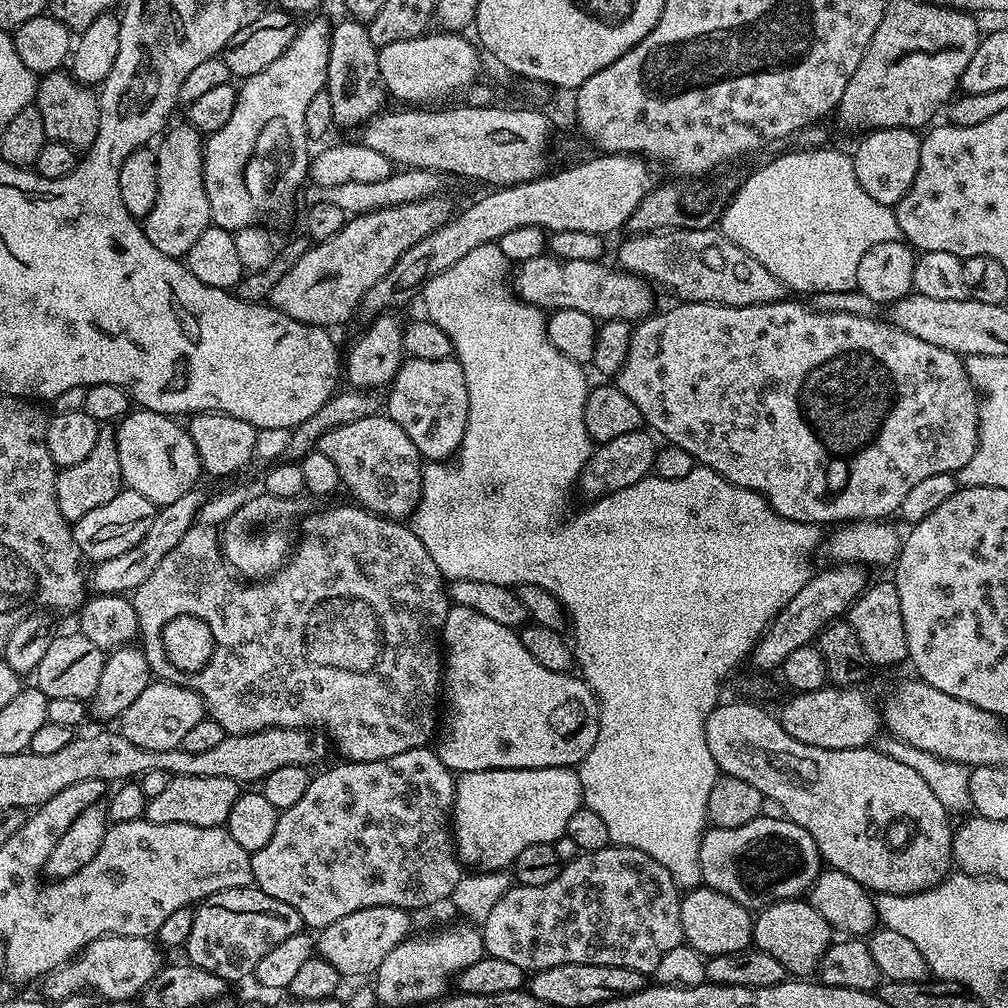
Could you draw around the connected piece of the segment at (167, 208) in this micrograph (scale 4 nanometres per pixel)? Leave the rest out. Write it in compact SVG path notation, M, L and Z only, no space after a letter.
M187 122L169 127L155 149L158 162L158 202L150 214L143 217L142 227L146 238L162 254L177 258L187 257L190 246L198 242L202 230L212 224L210 198L206 198L204 181L205 137Z

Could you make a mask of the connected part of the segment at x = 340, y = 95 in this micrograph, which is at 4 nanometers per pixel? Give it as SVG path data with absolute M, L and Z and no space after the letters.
M343 18L332 24L330 38L330 62L326 90L334 110L333 125L339 128L356 128L385 111L386 89L379 73L379 54L374 42L370 42L368 26L360 20Z

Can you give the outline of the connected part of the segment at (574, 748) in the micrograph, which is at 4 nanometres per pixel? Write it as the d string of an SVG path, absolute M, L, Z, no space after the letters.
M453 603L448 609L446 622L442 629L442 719L439 721L438 735L434 740L434 751L437 758L440 759L454 774L473 772L474 770L494 770L495 768L570 768L579 765L580 761L586 758L590 746L594 746L594 738L598 738L598 730L600 729L600 703L596 701L596 696L592 692L592 689L584 683L583 679L568 679L572 678L562 678L561 673L555 672L554 670L546 670L546 666L540 665L540 663L530 655L530 650L526 650L526 646L522 646L519 635L517 635L513 629L510 629L499 622L494 622L491 618L486 618L485 615L480 614L476 610L468 609L466 606Z

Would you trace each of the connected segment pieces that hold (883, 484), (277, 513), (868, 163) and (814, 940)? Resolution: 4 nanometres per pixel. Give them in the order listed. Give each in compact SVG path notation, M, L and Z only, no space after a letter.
M791 298L770 302L769 304L759 304L758 306L722 306L721 304L693 304L691 302L676 302L673 305L673 308L668 308L665 312L660 312L661 310L653 311L652 315L645 316L633 327L626 362L614 377L616 388L622 390L622 394L626 394L626 398L630 398L630 402L634 402L634 406L638 406L644 424L653 433L659 434L661 437L664 435L663 439L667 443L682 446L682 450L686 450L686 454L690 454L696 459L697 465L714 470L721 478L729 480L736 486L754 490L758 495L763 496L770 507L778 514L803 524L815 524L817 526L825 526L824 524L836 526L841 522L850 520L882 520L891 517L891 512L892 515L899 513L907 492L918 482L930 478L933 474L946 474L947 472L955 474L958 470L962 470L962 466L966 466L966 462L970 462L970 458L974 458L974 450L978 446L978 410L980 409L978 393L972 386L971 378L966 374L963 359L956 353L950 350L942 350L938 346L930 346L930 342L922 342L922 338L916 338L914 334L906 334L906 330L895 328L891 322L887 322L885 319L884 321L876 320L875 315L855 316L854 314L842 314L841 312L816 312L811 306L804 305L803 308L798 301L791 300Z
M249 495L245 499L244 505L229 520L224 521L218 532L220 537L220 551L224 553L224 558L228 561L229 568L248 582L263 580L271 576L273 572L278 572L284 567L286 563L286 552L284 556L284 536L290 535L295 528L296 531L298 528L298 516L296 520L297 501L295 499L283 500L277 496L259 495Z
M877 128L865 136L868 137L857 146L856 152L851 153L858 186L862 186L874 202L895 206L906 190L910 190L914 174L918 174L921 137L911 128Z
M804 898L774 902L759 909L752 921L752 944L774 954L774 958L778 958L778 962L782 962L782 966L786 966L786 970L796 978L811 977L819 969L820 960L833 940L834 929Z

